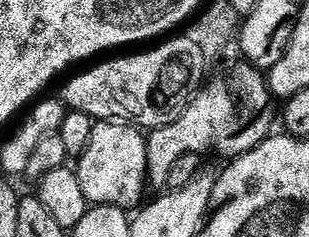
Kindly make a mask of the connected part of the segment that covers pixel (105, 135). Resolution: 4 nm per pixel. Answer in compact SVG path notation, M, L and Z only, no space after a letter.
M97 122L91 132L91 144L87 152L76 159L75 169L83 196L87 196L90 204L118 206L120 210L132 211L146 201L145 186L149 182L146 135L138 127L128 124Z

